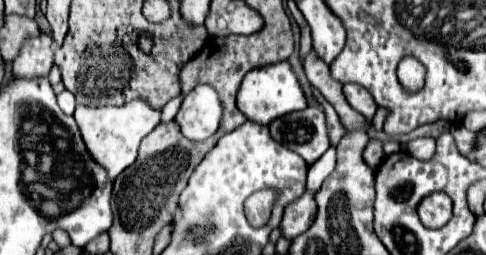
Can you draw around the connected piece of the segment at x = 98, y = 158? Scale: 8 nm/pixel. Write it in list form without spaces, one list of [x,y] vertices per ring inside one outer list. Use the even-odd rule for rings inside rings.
[[[134,99],[124,103],[122,107],[82,107],[78,105],[74,111],[76,125],[84,139],[84,145],[92,159],[102,165],[108,173],[108,179],[114,181],[128,165],[136,161],[140,141],[160,125],[160,111],[152,109],[146,101]]]

